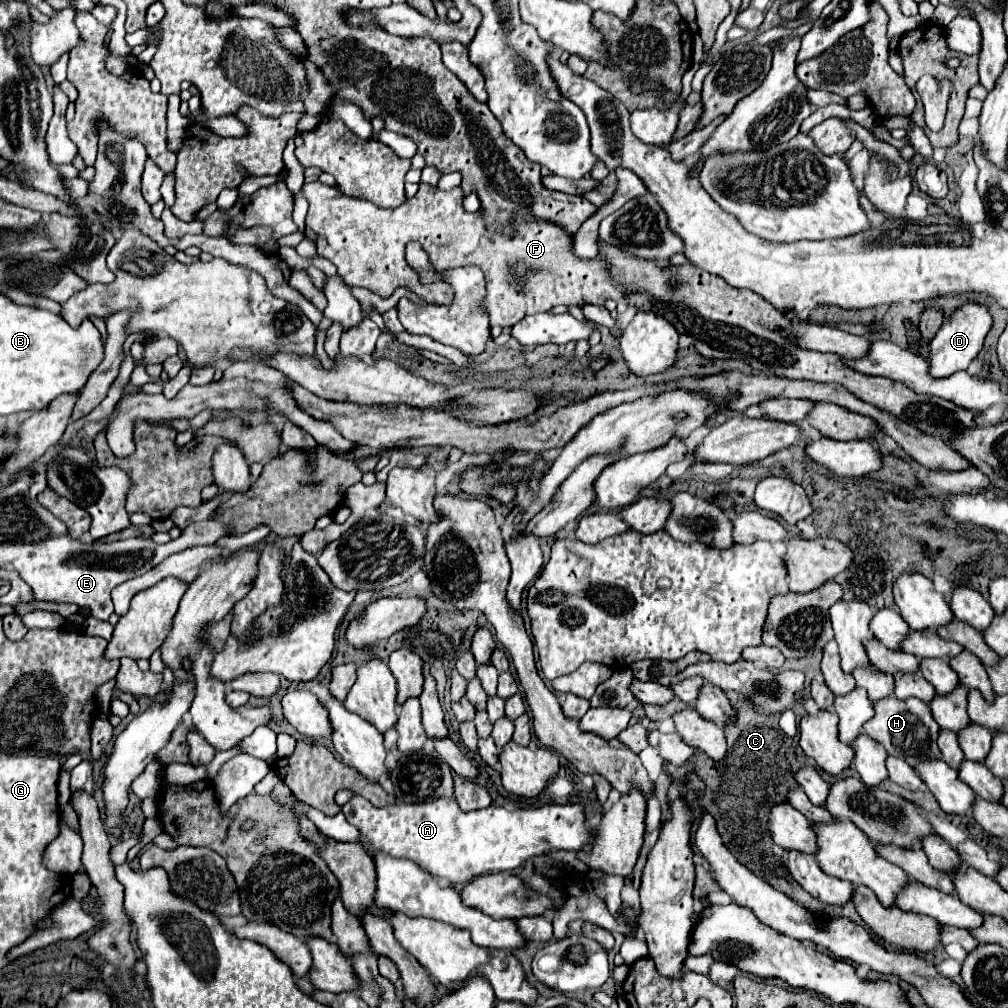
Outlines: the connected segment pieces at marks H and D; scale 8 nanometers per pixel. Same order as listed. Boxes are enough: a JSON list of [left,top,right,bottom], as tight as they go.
[[864,695,940,767],[928,305,992,379]]

